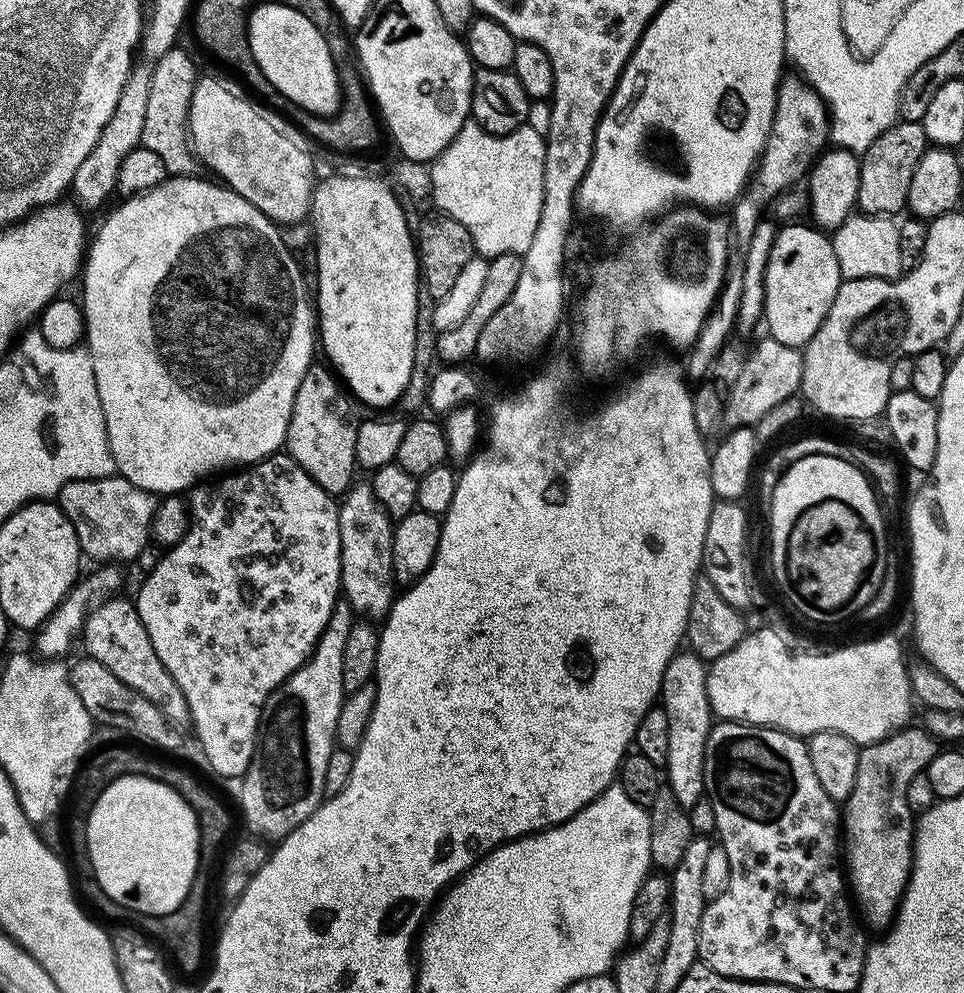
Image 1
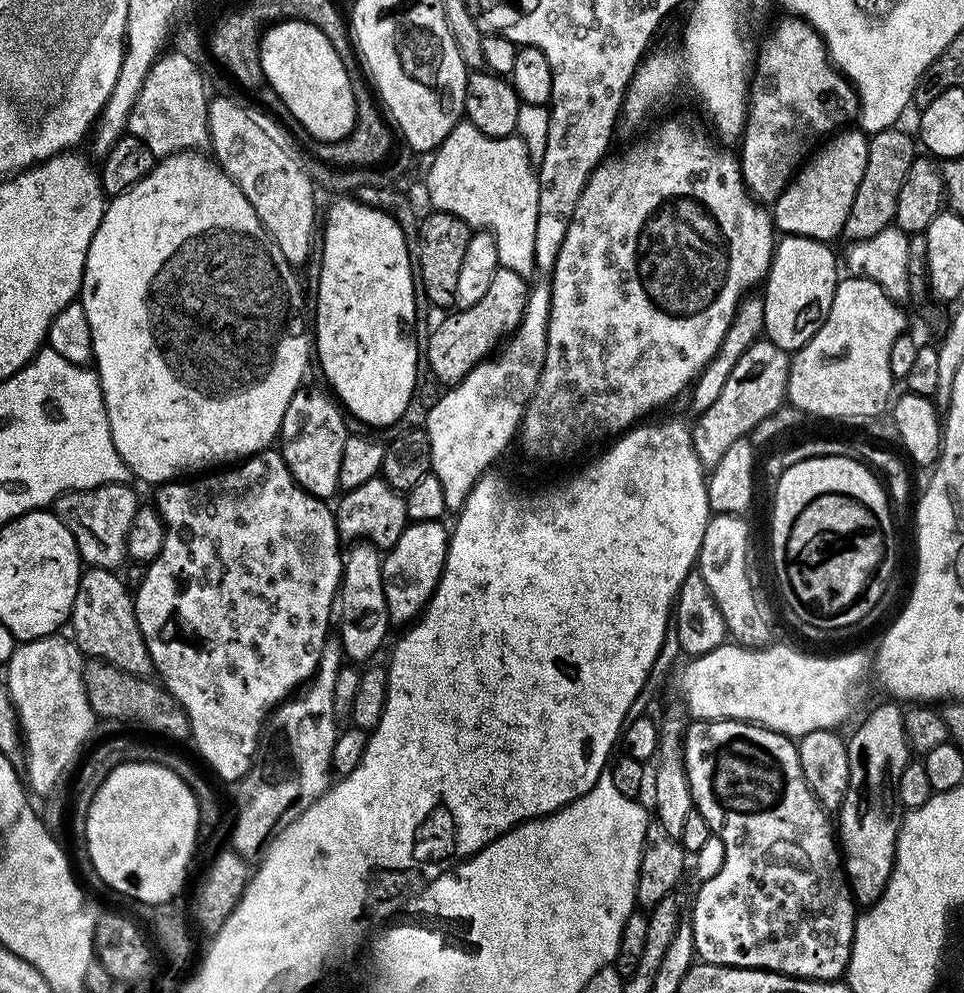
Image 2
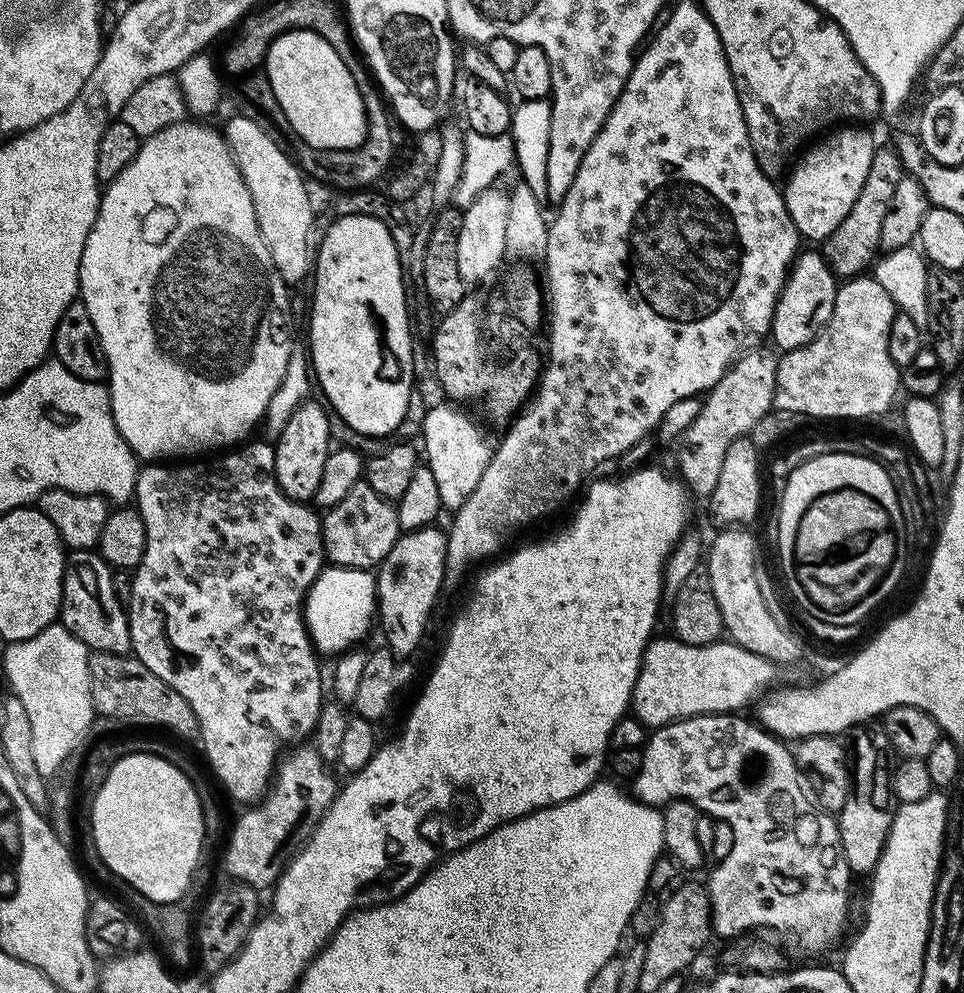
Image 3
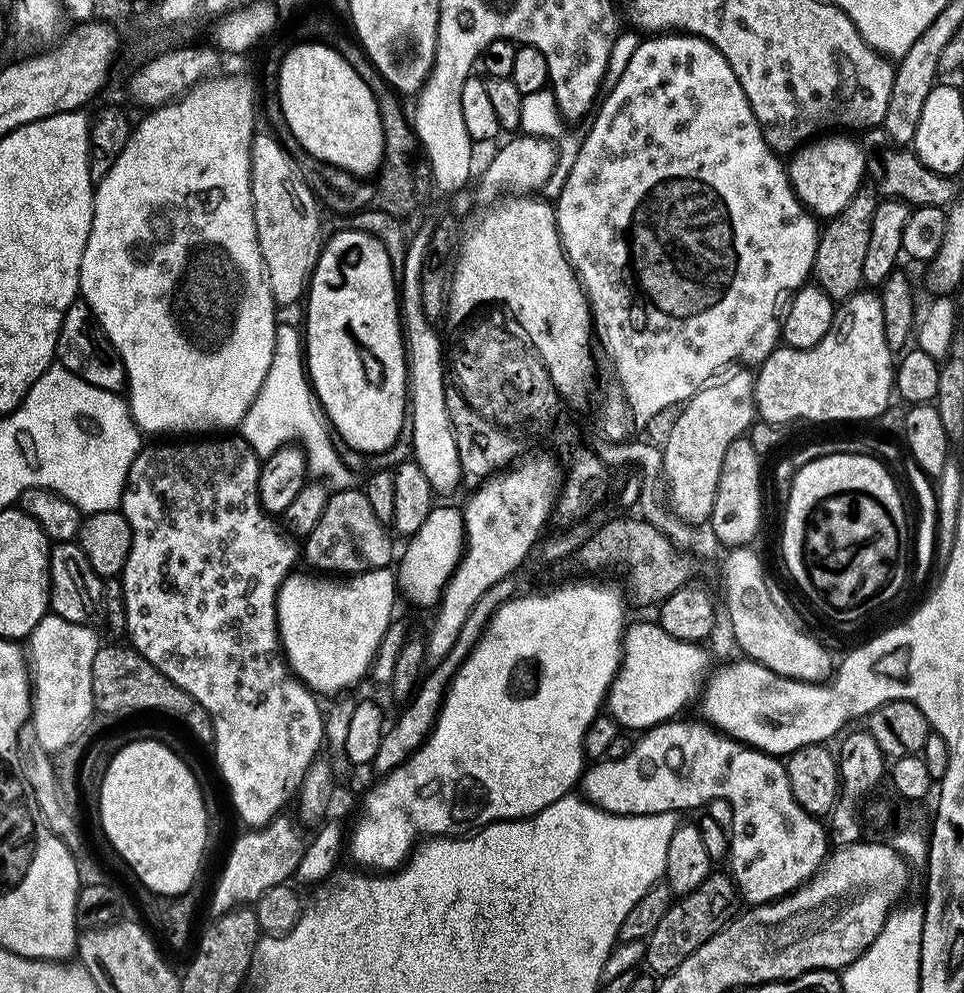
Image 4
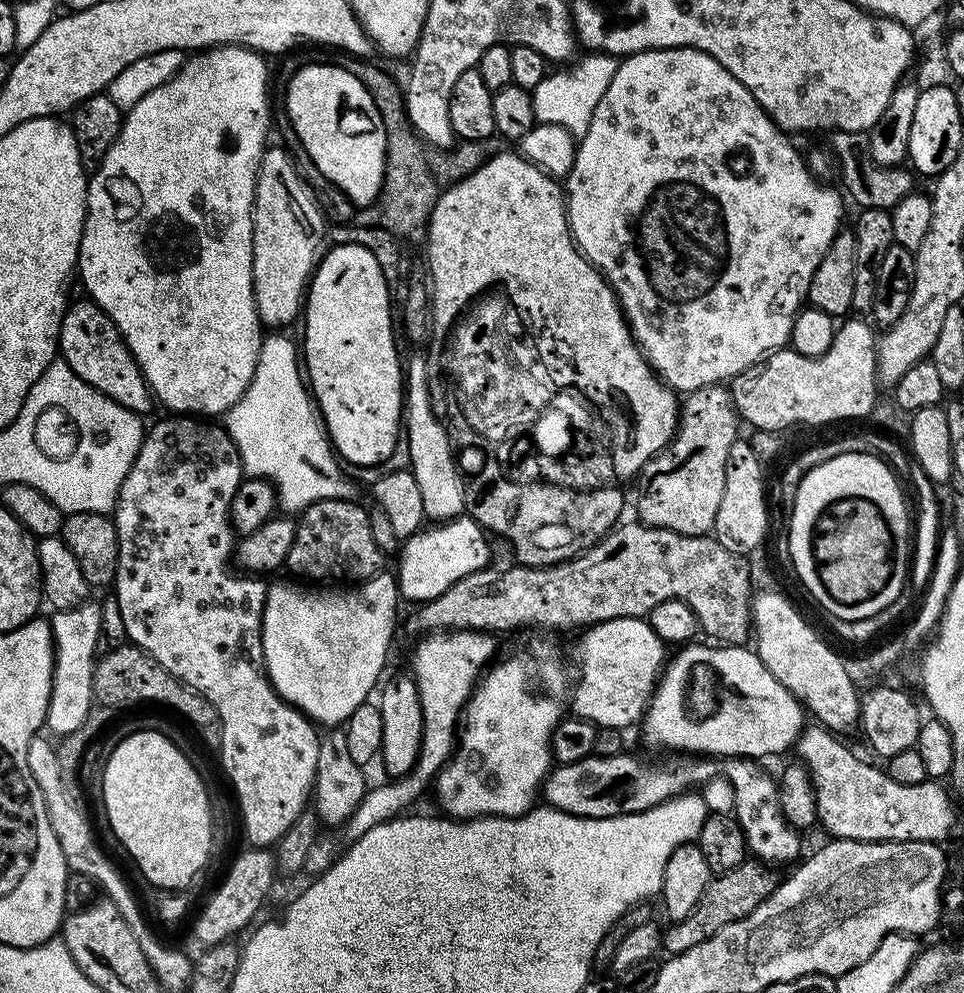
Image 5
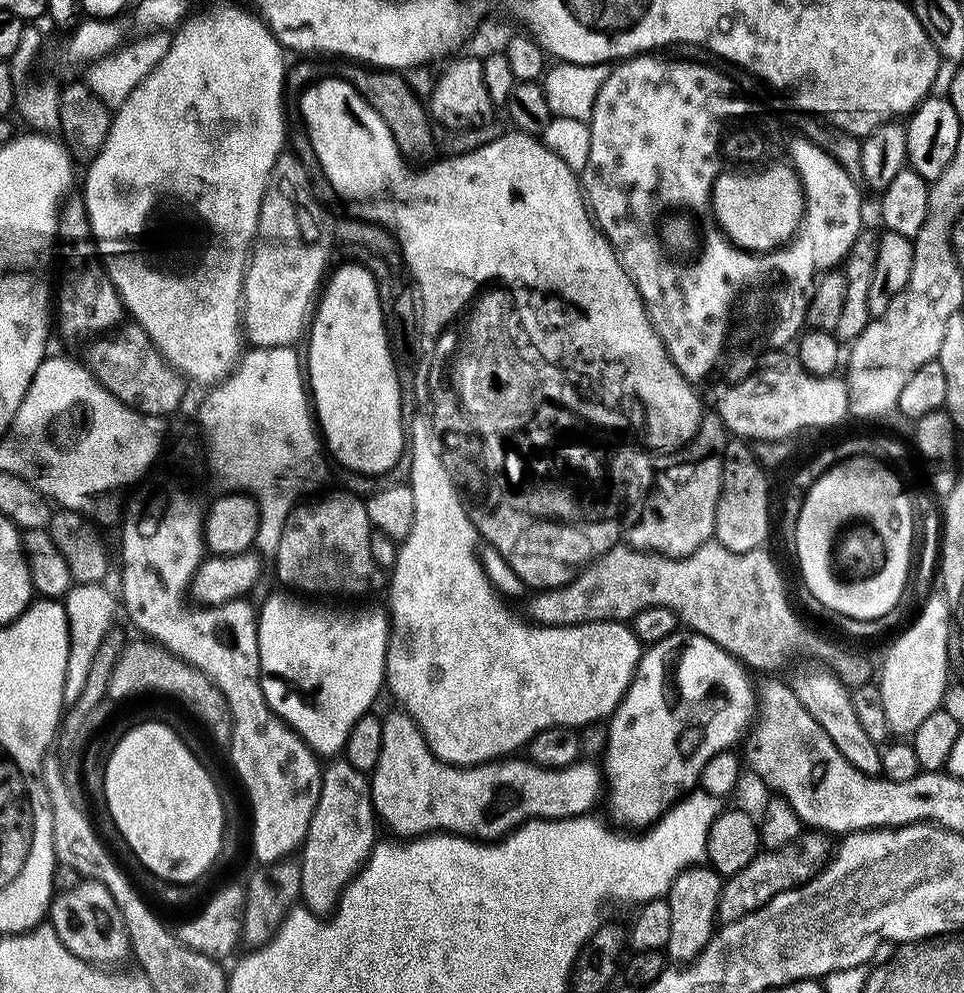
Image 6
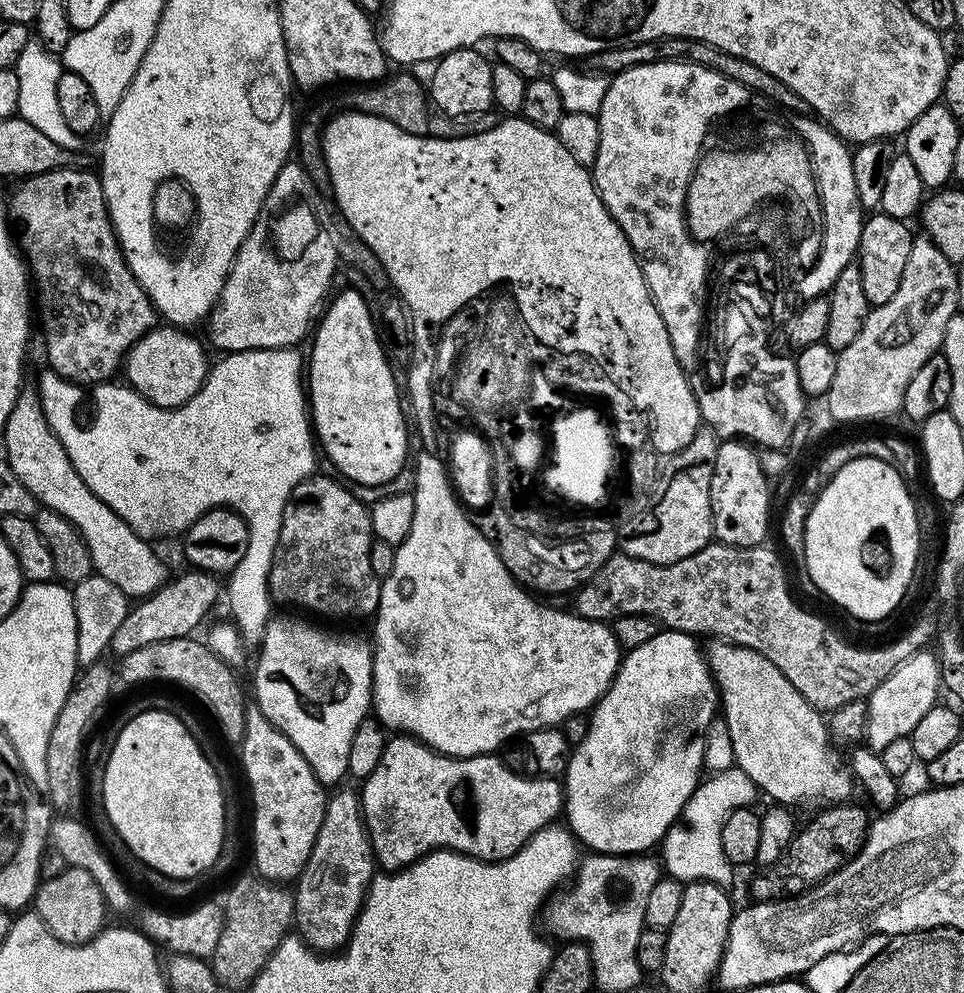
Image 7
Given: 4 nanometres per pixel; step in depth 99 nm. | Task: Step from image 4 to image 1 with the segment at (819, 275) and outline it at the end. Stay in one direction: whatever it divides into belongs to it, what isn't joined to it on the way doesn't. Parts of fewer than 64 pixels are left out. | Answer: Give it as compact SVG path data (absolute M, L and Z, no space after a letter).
M905 120L891 124L881 136L874 138L872 145L859 157L860 177L858 178L858 194L855 207L866 216L892 218L897 215L895 212L901 211L900 213L903 213L910 194L910 178L914 178L914 166L918 166L918 158L922 158L922 154L929 146L923 123L915 124Z

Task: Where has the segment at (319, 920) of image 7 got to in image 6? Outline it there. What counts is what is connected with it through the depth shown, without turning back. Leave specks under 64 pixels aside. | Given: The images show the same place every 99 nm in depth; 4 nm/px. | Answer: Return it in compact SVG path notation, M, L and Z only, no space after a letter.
M343 758L333 759L323 765L320 773L318 806L306 830L306 838L298 856L302 870L300 900L303 907L320 917L336 911L340 893L364 867L368 855L378 843L376 837L378 817L372 804L372 786L369 777L354 770Z

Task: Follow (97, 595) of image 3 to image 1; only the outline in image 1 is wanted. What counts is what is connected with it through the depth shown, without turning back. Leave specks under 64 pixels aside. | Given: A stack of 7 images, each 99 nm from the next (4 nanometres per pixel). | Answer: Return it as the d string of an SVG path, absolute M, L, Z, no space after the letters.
M116 594L100 601L84 619L82 644L91 659L102 662L118 682L130 686L142 698L154 702L158 710L167 720L177 726L189 723L190 717L186 698L182 690L178 690L178 682L170 678L166 666L162 666L162 658L154 654L154 646L150 642L150 634L146 634L146 626L142 626L142 618L138 618L138 610L131 599L123 600L123 595Z

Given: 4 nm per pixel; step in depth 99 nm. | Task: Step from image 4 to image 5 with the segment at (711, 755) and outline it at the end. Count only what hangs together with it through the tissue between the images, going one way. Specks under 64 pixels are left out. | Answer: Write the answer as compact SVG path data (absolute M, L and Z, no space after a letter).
M621 754L619 756L586 757L582 762L562 764L553 767L544 781L542 796L549 805L560 812L574 814L582 818L614 818L629 816L635 812L645 812L675 796L682 796L689 790L699 789L706 781L722 775L734 786L736 810L734 816L739 821L745 834L747 851L755 859L769 865L784 864L787 860L795 861L801 855L801 833L784 819L784 811L778 802L778 784L759 768L752 758L728 758L720 769L715 759L695 754L683 758L672 758L669 764L655 768L636 756Z

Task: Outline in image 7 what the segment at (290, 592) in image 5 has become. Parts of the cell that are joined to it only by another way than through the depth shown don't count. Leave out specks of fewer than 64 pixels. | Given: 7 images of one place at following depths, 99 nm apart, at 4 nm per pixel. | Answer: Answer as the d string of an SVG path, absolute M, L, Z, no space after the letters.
M273 618L268 622L268 629L264 632L264 643L258 649L260 661L256 664L256 700L255 707L273 724L279 732L286 734L290 742L310 762L310 770L325 786L339 785L340 779L348 776L348 759L350 758L350 738L354 738L354 730L358 730L358 722L362 722L369 715L372 706L372 649L367 639L359 640L356 636L339 636L336 632L323 632L320 628L311 628L304 620L279 620Z

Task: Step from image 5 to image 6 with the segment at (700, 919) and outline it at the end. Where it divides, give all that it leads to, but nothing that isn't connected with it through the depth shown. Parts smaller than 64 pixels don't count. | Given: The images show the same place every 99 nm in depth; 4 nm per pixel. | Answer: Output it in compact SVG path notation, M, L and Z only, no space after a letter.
M808 830L799 840L789 842L787 846L760 850L748 866L743 866L742 870L724 880L718 898L717 921L721 925L738 922L746 914L757 912L762 906L766 906L766 902L770 902L778 894L812 880L830 859L828 840L829 837L825 833Z

